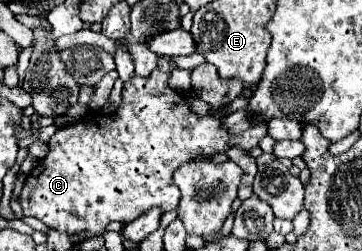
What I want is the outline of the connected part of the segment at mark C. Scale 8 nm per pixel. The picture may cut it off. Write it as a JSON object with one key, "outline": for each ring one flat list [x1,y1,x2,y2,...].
{"outline":[[160,58,160,60,158,60,158,66,152,70,150,76,146,76,146,78,142,78,142,76,132,76,132,78,124,84,122,104,120,104,114,112,106,114,106,112,102,112,102,110,96,110,96,112,90,112,86,118,82,118,82,120,74,122,74,124,60,126,60,128,56,130,56,134,50,138,50,142,48,142,48,148,50,148,48,156,42,158,42,160,38,162,38,166,26,176,24,188,22,188,22,192,18,194,18,202,20,202,22,210,24,210,24,216,34,216,34,218,38,218,40,222,44,222,48,228,58,230,58,232,66,232,66,234,78,234,78,232,98,234,98,232,102,232,112,220,132,222,134,218,138,218,138,214,144,214,144,212,148,212,148,210,154,208,154,206,158,206,158,208,162,208,162,210,174,210,174,208,178,208,180,190,178,190,178,188,174,186,174,182,172,182,174,170,178,170,178,166,182,166,182,164,186,164,186,162,192,162,192,160,198,160,198,158,202,158,202,156,212,158,212,156,216,156,216,154,220,154,220,152,226,152,226,150,232,146,232,142,230,142,228,130,222,126,222,118,216,118,216,116,214,116,216,112,226,112,226,110,230,108,230,104,218,106,218,108,216,108,216,106,210,106,210,112,208,112,206,116,196,114,196,112,190,108,190,104,186,102,186,98,168,86,168,78,170,78,172,70,174,70,174,68,172,68,172,64,170,64,170,58]]}

